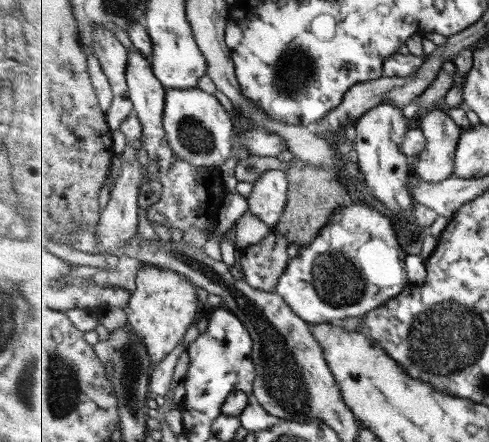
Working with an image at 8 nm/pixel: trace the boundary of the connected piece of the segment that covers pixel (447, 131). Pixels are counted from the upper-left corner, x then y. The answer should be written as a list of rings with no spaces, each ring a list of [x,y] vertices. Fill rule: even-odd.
[[[440,108],[417,117],[417,128],[426,134],[427,148],[419,155],[416,175],[420,180],[439,183],[454,176],[461,126]]]

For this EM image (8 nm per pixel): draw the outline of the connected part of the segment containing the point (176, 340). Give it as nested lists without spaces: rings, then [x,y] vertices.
[[[139,267],[137,271],[136,289],[125,313],[133,333],[145,341],[153,368],[165,361],[183,343],[187,330],[201,314],[197,290],[190,283],[189,278],[172,269],[161,271],[155,267]]]

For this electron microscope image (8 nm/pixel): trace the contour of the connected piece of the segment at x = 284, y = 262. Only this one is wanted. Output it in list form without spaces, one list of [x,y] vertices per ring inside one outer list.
[[[276,225],[269,227],[267,238],[242,251],[239,262],[244,278],[251,287],[276,293],[279,280],[292,258],[287,252],[290,244],[288,238],[276,229]]]

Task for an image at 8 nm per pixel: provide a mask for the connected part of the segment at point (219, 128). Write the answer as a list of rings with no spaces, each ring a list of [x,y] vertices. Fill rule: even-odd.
[[[199,88],[166,90],[164,126],[169,142],[179,158],[195,166],[223,166],[234,155],[232,149],[233,117],[229,116],[227,108],[221,106],[214,95]]]

